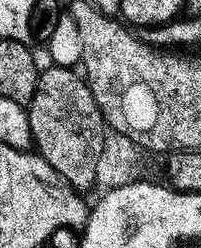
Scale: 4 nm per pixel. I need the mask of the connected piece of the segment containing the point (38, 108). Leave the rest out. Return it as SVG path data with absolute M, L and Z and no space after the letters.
M48 65L37 77L35 96L27 104L32 143L45 161L79 192L95 184L106 122L84 77L73 68Z

